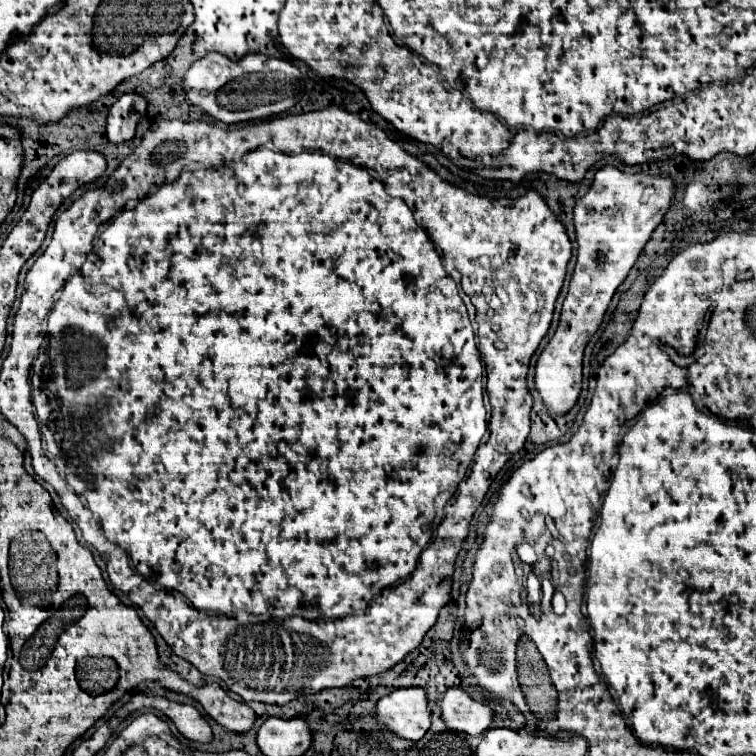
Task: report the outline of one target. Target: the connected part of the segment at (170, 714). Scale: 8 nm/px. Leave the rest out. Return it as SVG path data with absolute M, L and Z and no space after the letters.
M134 695L126 705L154 705L178 727L178 731L186 739L198 743L212 741L212 729L208 721L200 715L200 711L194 705L182 705L166 697L150 697L150 695Z

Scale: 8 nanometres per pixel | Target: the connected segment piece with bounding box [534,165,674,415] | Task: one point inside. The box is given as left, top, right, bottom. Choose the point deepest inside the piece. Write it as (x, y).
(614, 220)

